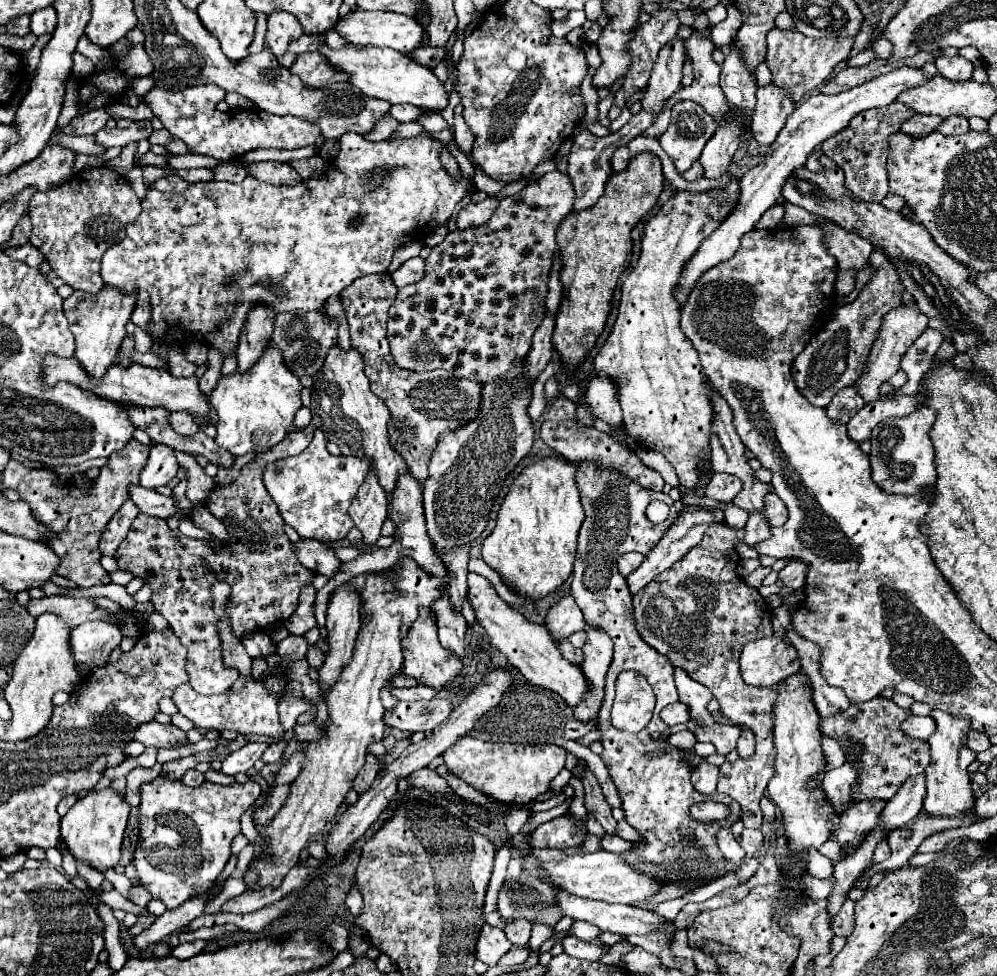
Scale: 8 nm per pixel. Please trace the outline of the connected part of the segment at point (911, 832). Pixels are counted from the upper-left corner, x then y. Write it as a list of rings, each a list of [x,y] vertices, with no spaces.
[[[975,813],[969,817],[959,817],[959,819],[949,819],[946,817],[929,817],[928,819],[923,819],[923,817],[915,817],[913,821],[909,821],[909,825],[895,827],[887,835],[887,843],[893,847],[891,857],[887,861],[883,861],[883,863],[877,863],[869,871],[867,877],[873,877],[877,871],[883,871],[883,869],[895,871],[895,869],[903,867],[917,853],[917,847],[921,845],[921,841],[925,837],[929,837],[931,833],[943,831],[943,829],[971,825],[971,823],[975,823],[977,820],[978,818]]]

